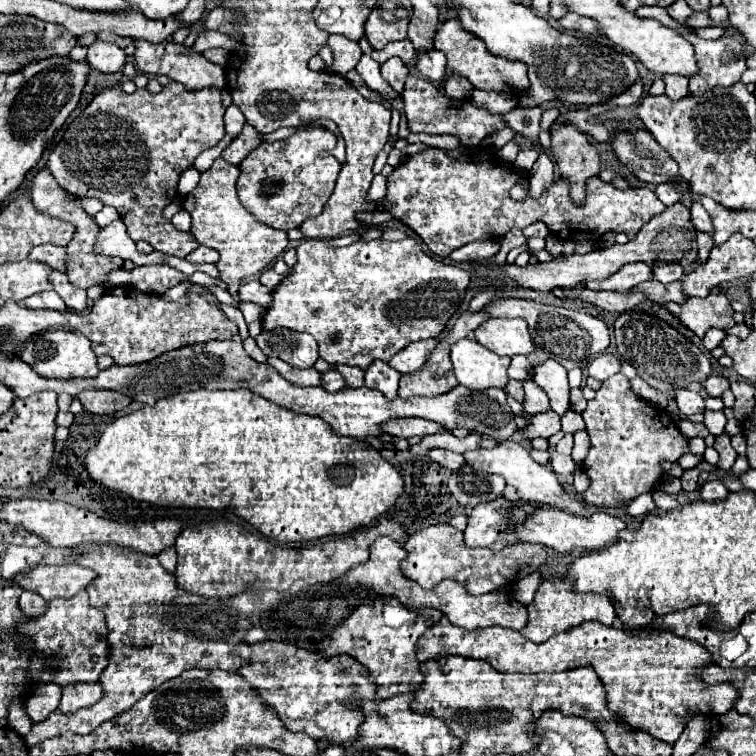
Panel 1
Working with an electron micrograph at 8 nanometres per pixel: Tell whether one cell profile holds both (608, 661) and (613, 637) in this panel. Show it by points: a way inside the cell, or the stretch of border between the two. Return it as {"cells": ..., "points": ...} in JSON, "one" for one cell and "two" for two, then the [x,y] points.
{"cells":"one","points":[[618,651]]}

